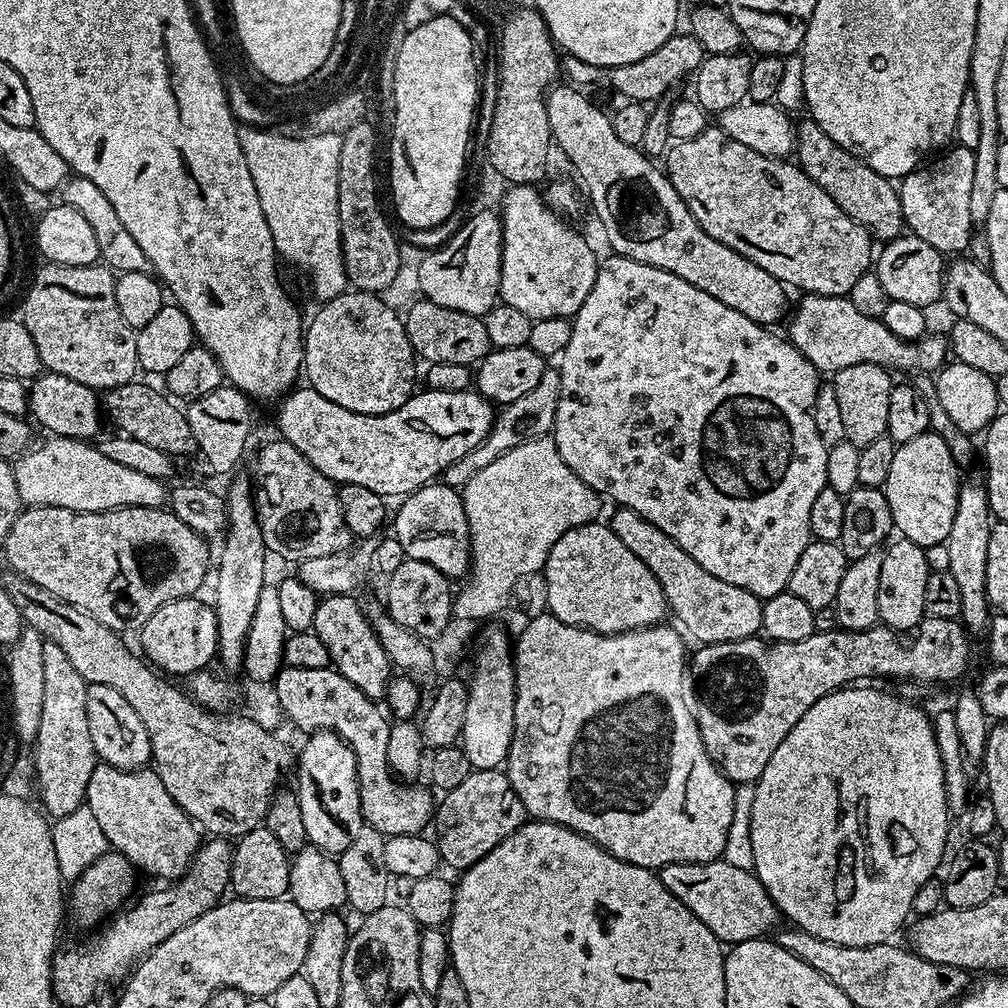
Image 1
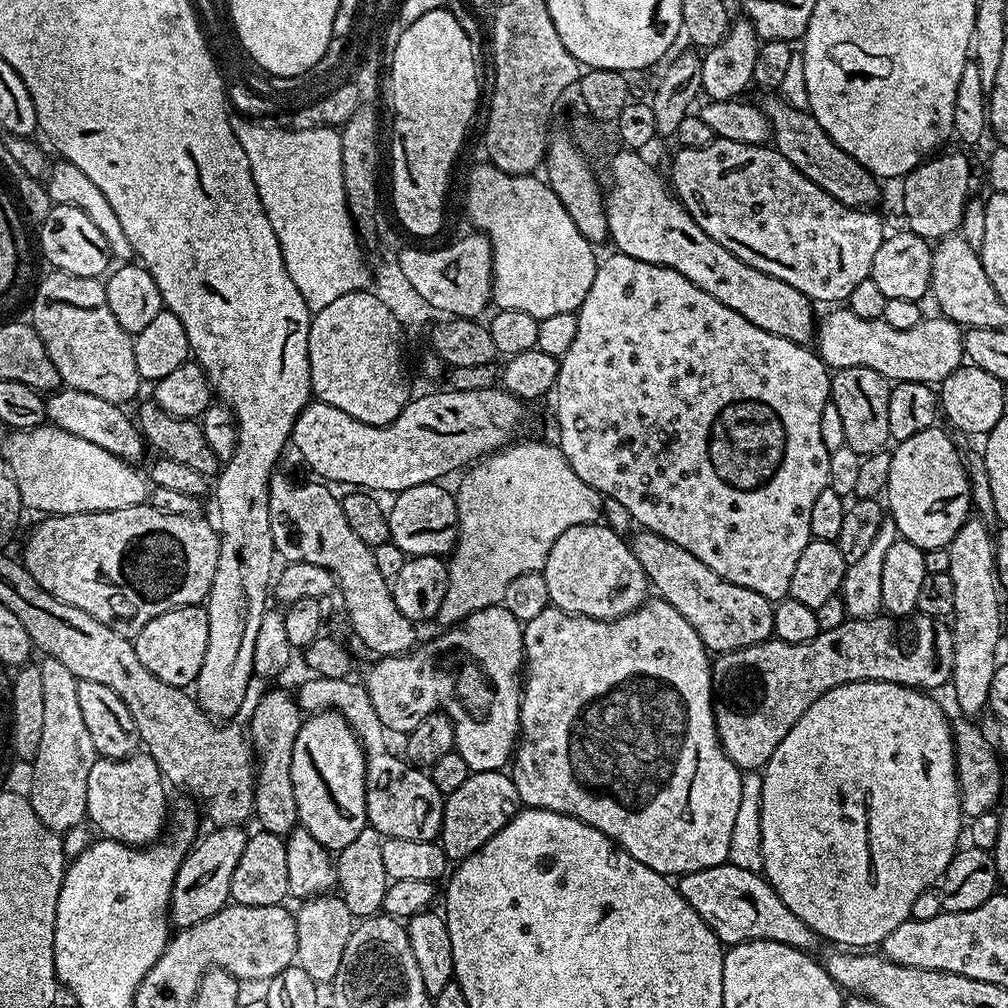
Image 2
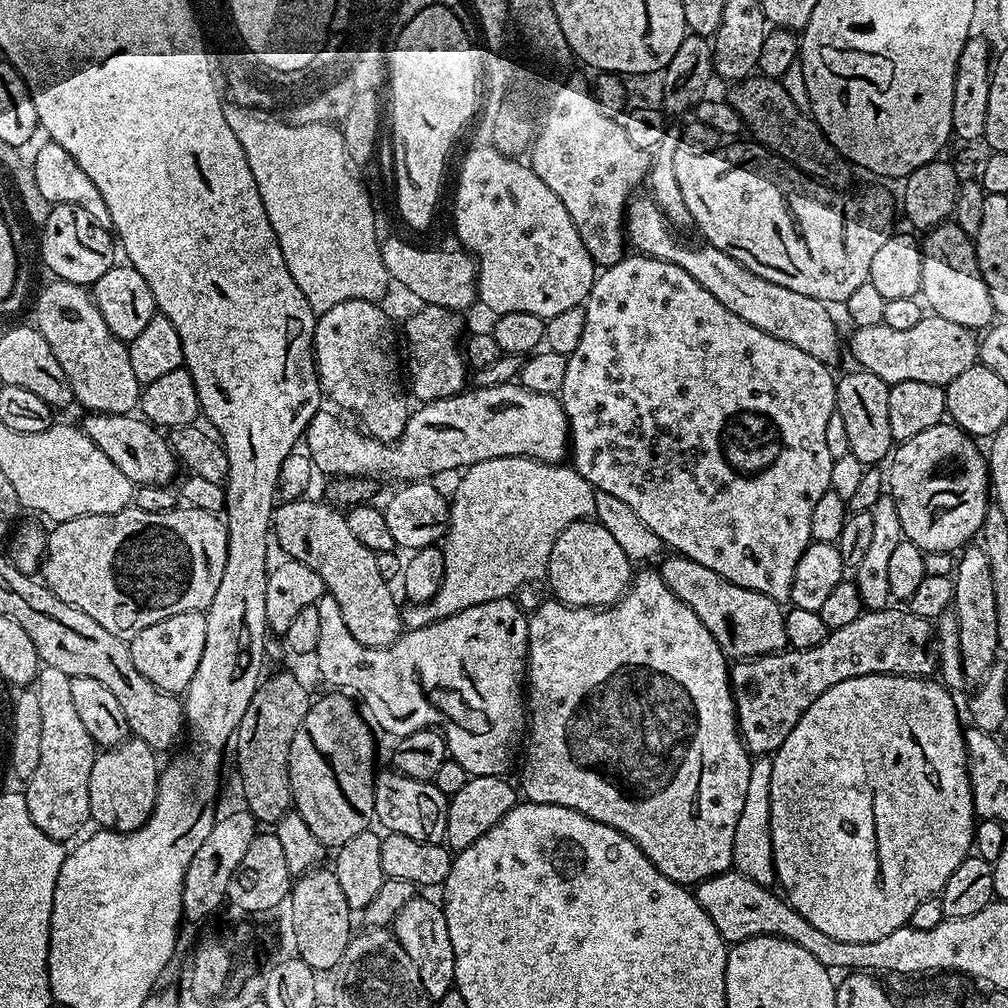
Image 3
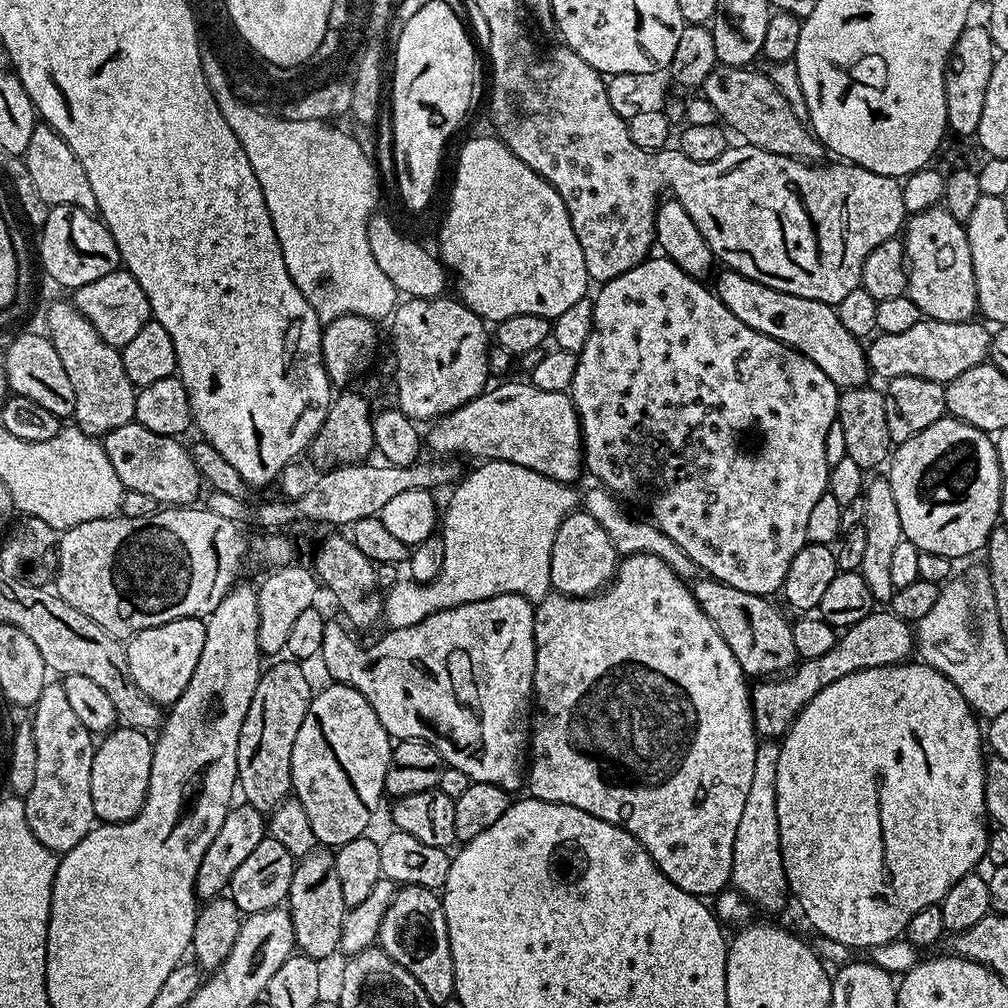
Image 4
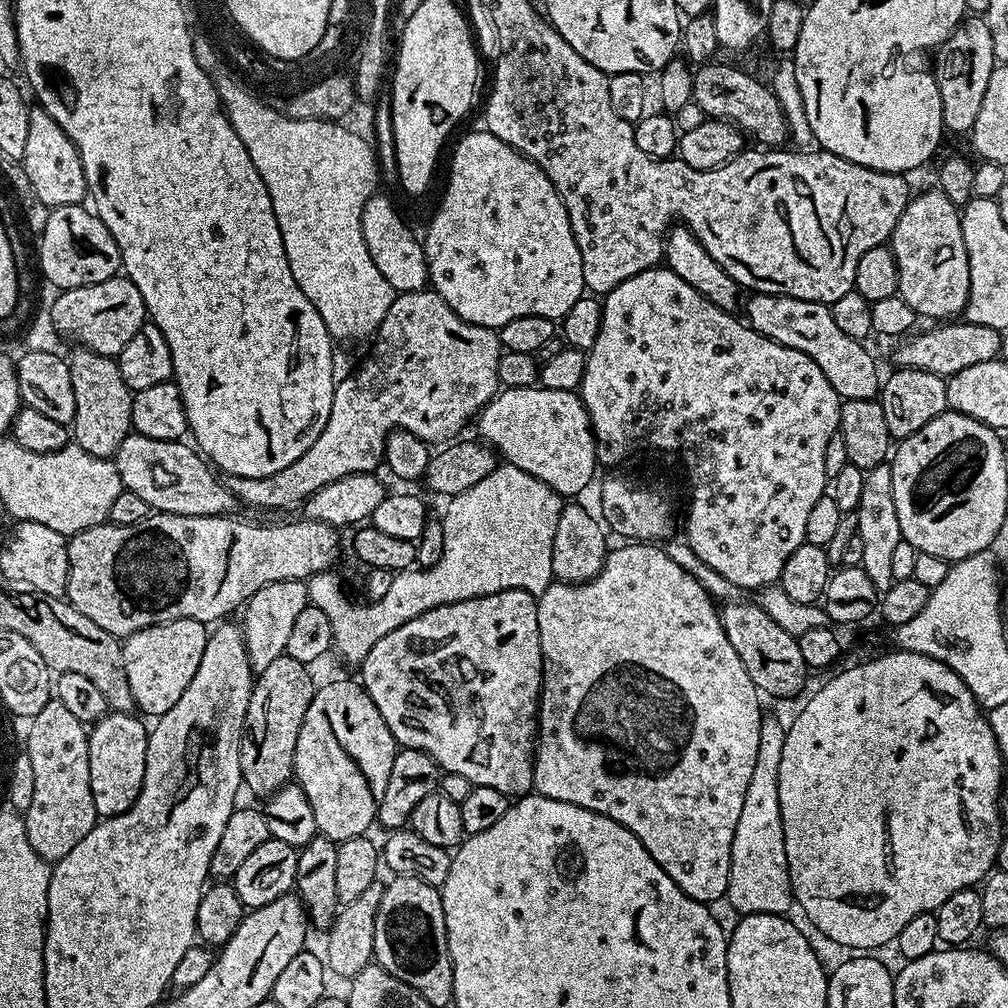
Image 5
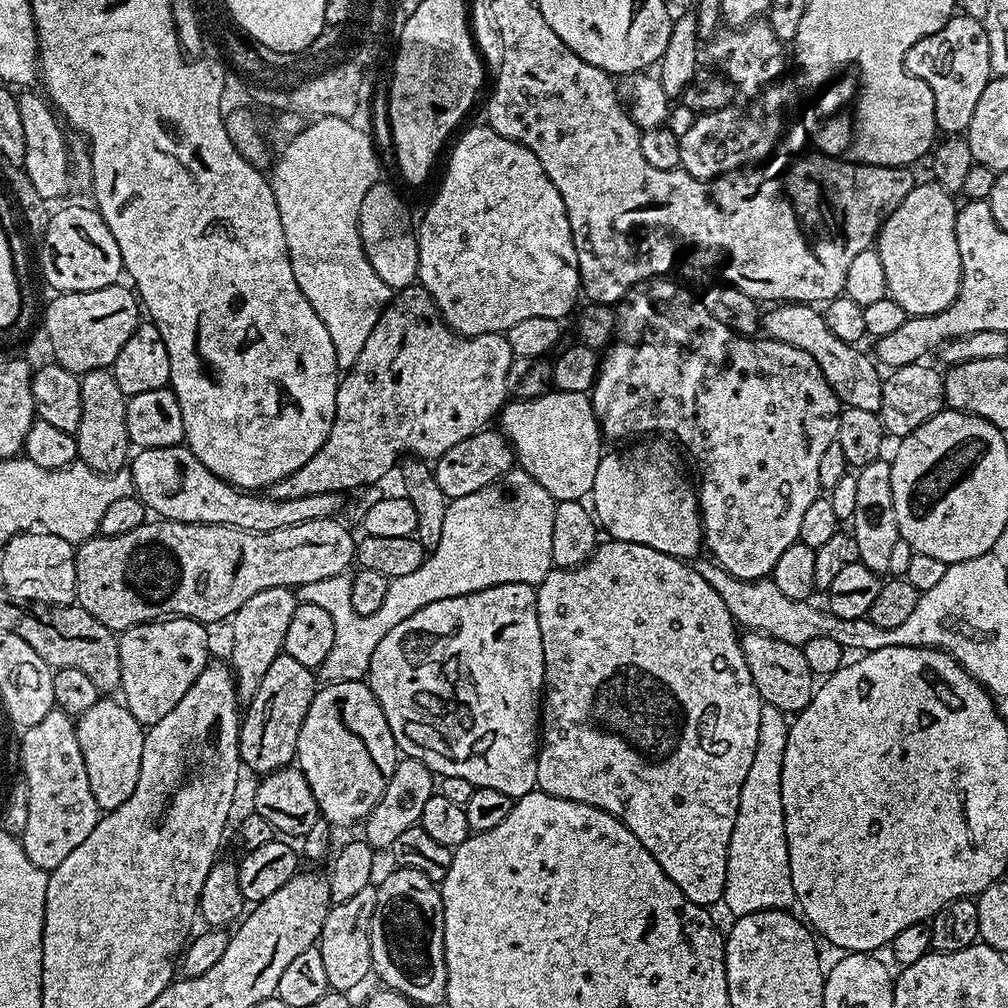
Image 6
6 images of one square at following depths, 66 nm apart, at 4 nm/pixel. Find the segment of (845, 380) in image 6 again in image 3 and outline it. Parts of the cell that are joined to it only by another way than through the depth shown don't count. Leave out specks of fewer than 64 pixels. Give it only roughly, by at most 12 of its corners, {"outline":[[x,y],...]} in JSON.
{"outline":[[651,198],[626,208],[637,253],[678,265],[730,314],[836,366],[825,301],[683,244]]}

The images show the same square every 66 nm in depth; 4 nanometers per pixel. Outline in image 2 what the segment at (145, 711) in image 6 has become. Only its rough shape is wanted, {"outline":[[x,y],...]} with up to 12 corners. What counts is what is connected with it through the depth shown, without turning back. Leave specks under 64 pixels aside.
{"outline":[[207,607],[158,614],[134,638],[138,662],[191,689],[210,642]]}

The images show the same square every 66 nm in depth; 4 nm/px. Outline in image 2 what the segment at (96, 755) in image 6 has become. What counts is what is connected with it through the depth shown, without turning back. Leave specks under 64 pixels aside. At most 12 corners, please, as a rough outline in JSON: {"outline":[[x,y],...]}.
{"outline":[[137,750],[97,758],[87,819],[133,846],[169,819],[158,762]]}

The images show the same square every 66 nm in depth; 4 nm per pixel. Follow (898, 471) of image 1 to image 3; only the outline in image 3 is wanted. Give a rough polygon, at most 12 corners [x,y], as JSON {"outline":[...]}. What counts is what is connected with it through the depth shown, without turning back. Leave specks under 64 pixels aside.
{"outline":[[941,422],[891,453],[904,539],[955,553],[990,501],[979,443]]}

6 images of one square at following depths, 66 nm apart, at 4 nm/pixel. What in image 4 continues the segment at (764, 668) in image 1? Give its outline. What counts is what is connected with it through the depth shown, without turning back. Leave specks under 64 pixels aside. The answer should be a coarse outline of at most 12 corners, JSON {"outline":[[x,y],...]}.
{"outline":[[873,610],[822,658],[750,688],[760,738],[780,738],[826,686],[903,664],[914,628]]}

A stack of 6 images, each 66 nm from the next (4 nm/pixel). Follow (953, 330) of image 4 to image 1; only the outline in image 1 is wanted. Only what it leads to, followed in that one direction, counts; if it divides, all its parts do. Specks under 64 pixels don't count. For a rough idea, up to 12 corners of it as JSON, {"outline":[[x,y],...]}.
{"outline":[[848,296],[803,297],[787,339],[834,374],[877,364],[935,374],[947,335],[903,340]]}

